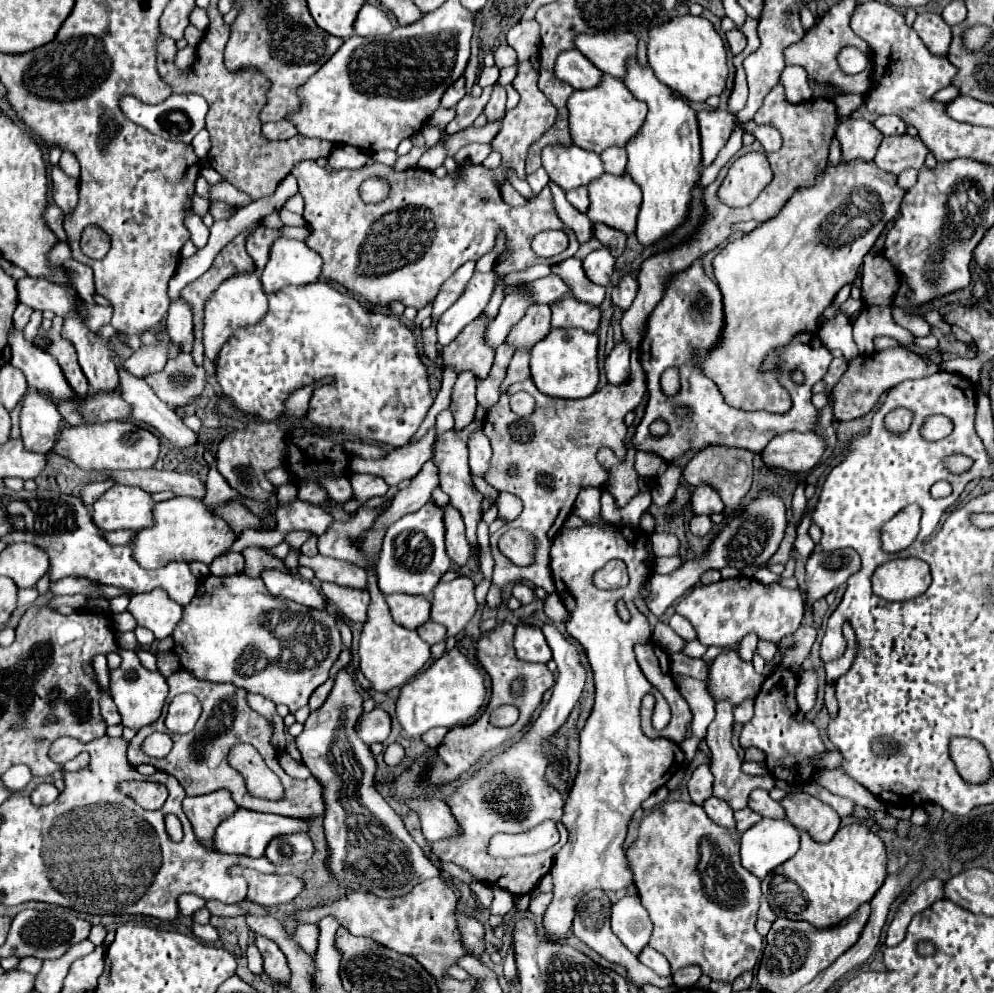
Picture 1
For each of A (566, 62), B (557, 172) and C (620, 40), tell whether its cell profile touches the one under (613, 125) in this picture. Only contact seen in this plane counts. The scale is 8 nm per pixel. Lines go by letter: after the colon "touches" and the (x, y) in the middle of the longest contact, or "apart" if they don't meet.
A: touches (592, 87)
B: touches (585, 149)
C: touches (612, 75)

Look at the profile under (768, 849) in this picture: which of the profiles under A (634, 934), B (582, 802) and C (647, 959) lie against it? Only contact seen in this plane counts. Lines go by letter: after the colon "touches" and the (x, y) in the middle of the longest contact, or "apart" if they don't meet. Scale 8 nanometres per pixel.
A: apart
B: apart
C: apart

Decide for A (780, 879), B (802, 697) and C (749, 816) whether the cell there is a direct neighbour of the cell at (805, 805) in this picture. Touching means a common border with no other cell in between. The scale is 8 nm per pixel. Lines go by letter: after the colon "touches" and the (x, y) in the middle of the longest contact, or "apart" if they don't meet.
A: touches (817, 840)
B: apart
C: apart

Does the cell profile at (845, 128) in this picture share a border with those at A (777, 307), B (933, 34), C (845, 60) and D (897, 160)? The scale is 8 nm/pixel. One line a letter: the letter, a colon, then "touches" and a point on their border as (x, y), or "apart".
A: touches (857, 158)
B: apart
C: apart
D: touches (878, 148)

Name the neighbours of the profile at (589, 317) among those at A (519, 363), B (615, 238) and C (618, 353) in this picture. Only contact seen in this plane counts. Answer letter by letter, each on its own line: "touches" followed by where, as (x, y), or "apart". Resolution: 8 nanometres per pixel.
A: apart
B: apart
C: apart

